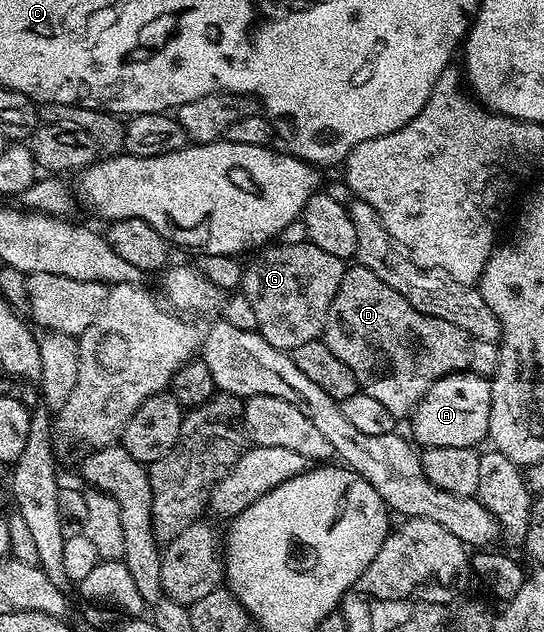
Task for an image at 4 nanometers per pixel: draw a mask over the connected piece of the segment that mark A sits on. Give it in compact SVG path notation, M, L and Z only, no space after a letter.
M469 370L442 377L434 381L434 385L430 385L428 392L420 398L418 405L412 410L410 422L413 435L411 438L421 448L476 447L483 439L485 442L489 438L492 429L492 384L485 376L474 375Z

